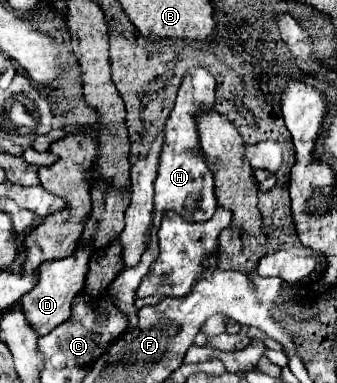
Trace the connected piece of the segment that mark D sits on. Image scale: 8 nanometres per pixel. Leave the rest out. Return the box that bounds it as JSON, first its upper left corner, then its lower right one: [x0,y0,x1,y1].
[21,246,93,336]

